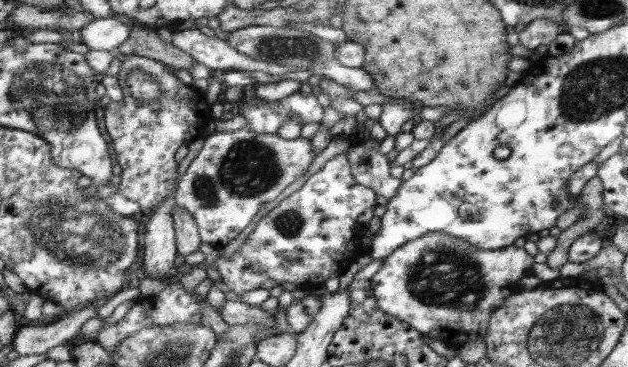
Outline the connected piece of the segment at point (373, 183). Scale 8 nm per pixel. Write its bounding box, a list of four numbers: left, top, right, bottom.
[345,137,402,200]

